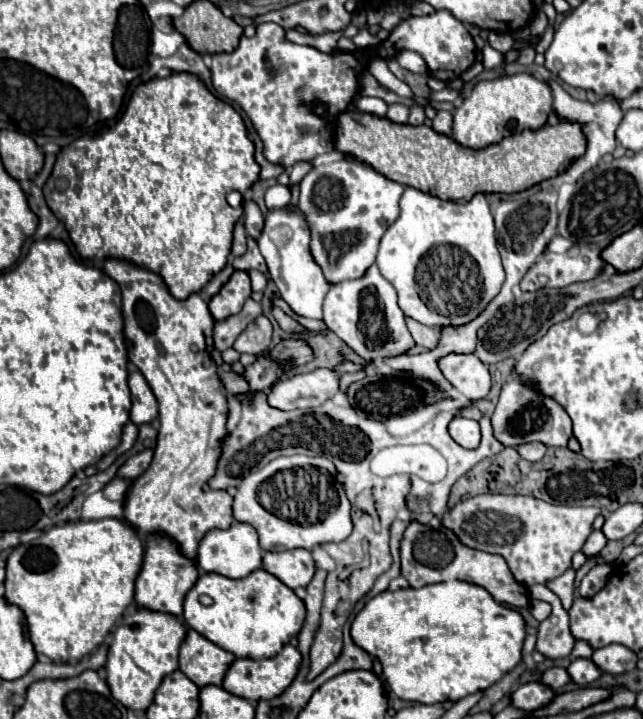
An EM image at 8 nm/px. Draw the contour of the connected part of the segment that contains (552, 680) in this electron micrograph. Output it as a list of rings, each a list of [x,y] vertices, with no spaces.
[[[554,666],[554,668],[548,668],[548,670],[542,672],[540,682],[546,684],[546,686],[550,686],[552,690],[560,690],[562,686],[566,686],[570,682],[570,678],[568,678],[568,674],[566,674],[564,668]]]

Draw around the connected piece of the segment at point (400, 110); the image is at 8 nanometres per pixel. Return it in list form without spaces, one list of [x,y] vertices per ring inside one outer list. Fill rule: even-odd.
[[[390,104],[386,116],[388,116],[392,122],[404,124],[404,122],[408,120],[408,106],[404,106],[404,104]]]

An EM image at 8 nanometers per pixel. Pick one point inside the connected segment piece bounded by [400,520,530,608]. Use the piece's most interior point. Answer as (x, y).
(427, 556)

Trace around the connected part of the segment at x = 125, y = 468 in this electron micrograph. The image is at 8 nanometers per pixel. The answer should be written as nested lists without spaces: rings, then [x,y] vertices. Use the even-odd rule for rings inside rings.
[[[142,450],[140,454],[128,458],[120,468],[118,468],[118,476],[124,478],[124,480],[134,480],[138,478],[148,466],[150,466],[150,460],[152,460],[152,450]]]

